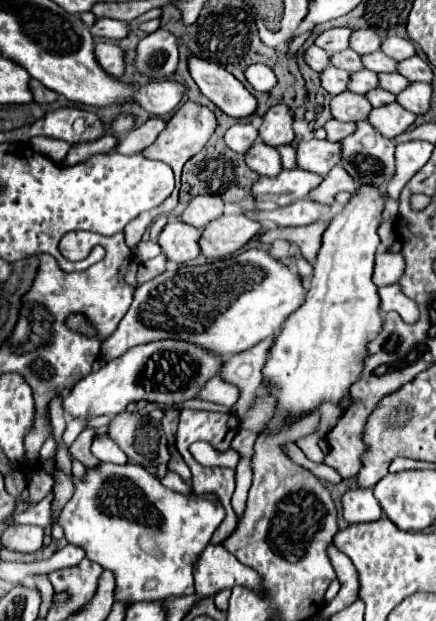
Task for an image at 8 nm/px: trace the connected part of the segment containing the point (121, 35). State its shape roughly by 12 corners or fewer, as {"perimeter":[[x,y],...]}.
{"perimeter":[[97,19],[95,37],[125,39],[131,25],[117,19]]}

